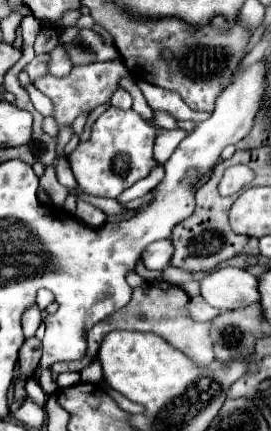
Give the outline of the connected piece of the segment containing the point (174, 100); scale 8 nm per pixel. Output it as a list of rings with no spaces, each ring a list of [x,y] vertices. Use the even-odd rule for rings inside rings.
[[[139,81],[137,85],[141,85],[141,91],[143,95],[147,97],[149,101],[149,107],[153,111],[165,111],[169,113],[171,117],[175,117],[177,121],[185,121],[185,119],[191,119],[195,123],[199,121],[205,121],[211,117],[211,113],[197,113],[197,111],[191,111],[185,101],[179,97],[177,91],[169,91],[169,89],[161,89],[157,85],[149,85],[147,81]]]

